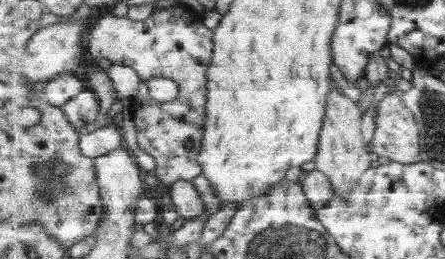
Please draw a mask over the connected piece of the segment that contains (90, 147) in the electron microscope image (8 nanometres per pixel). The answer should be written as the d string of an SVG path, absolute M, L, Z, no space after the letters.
M118 121L109 126L98 125L85 130L82 133L80 143L82 153L92 159L108 155L111 151L125 145Z

